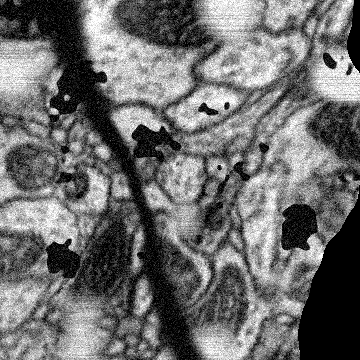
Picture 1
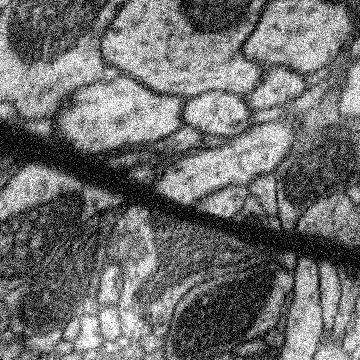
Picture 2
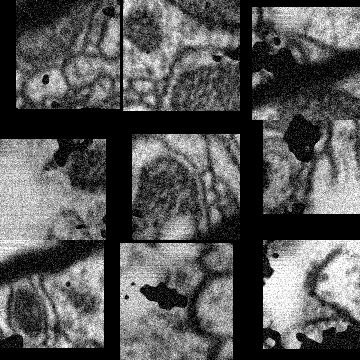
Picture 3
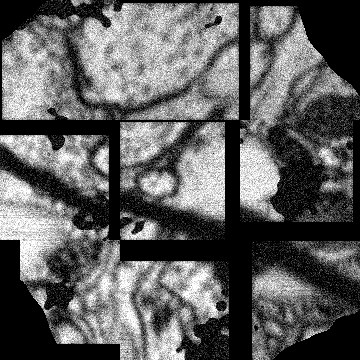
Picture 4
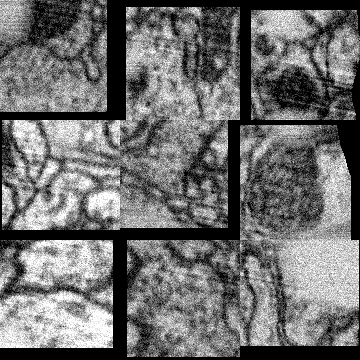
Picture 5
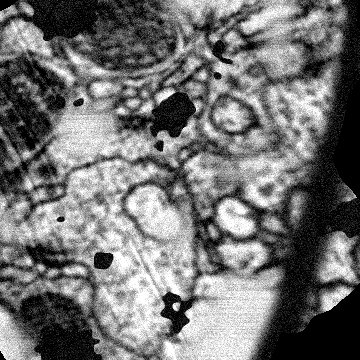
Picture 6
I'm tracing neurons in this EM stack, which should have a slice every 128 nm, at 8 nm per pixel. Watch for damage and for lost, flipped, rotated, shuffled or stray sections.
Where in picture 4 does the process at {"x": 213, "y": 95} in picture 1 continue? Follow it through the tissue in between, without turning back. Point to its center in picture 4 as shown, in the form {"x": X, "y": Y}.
{"x": 276, "y": 14}

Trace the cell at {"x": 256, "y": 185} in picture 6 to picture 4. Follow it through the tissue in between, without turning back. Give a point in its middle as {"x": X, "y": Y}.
{"x": 40, "y": 99}

